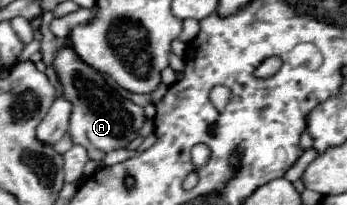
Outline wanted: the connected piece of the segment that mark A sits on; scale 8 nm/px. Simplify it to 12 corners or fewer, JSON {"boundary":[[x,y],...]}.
{"boundary":[[72,49],[52,67],[72,103],[68,135],[90,159],[126,147],[144,109],[114,97]]}

